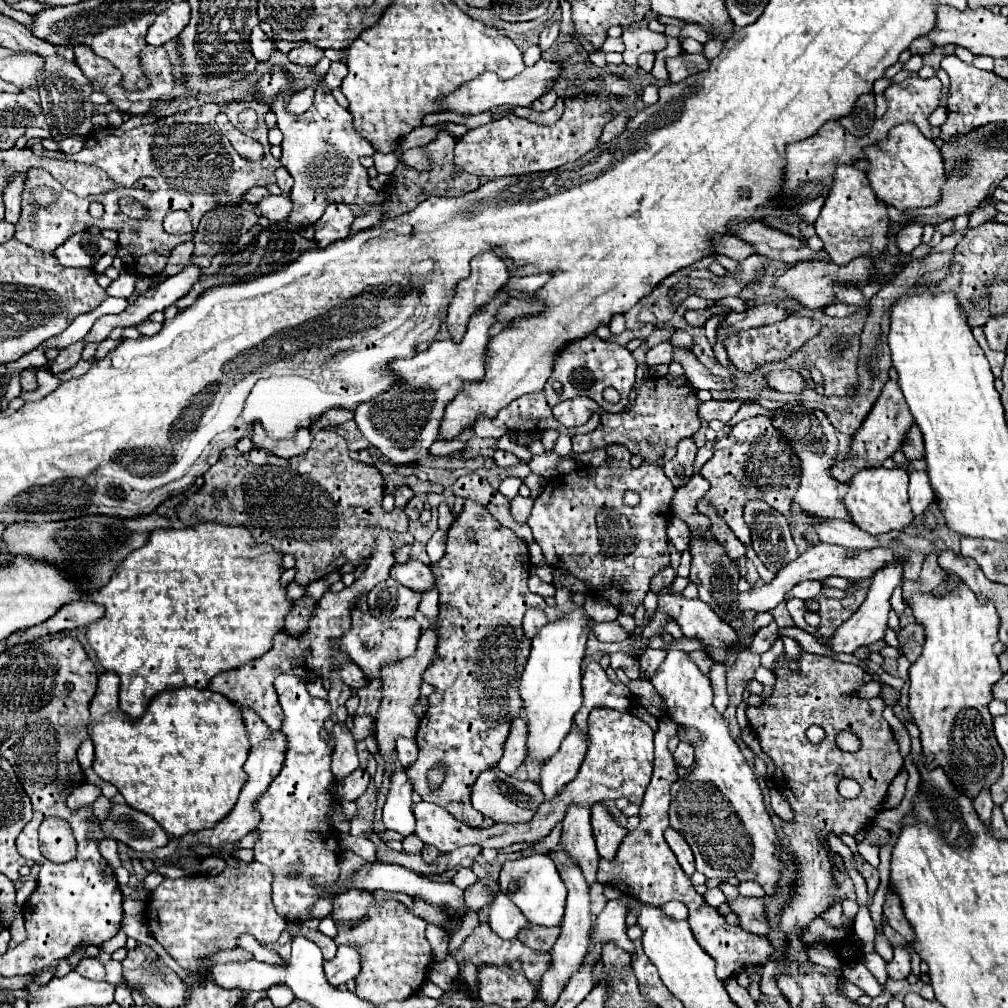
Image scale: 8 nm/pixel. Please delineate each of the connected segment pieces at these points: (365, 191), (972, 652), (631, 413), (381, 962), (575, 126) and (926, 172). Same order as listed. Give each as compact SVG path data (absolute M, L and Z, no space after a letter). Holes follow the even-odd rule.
M323 82L315 92L313 106L305 114L289 116L285 110L285 102L287 94L277 96L277 100L271 104L271 110L277 116L277 128L283 132L281 164L295 180L289 194L293 210L287 220L295 226L309 226L315 224L325 208L333 202L359 206L381 202L381 194L369 186L367 170L359 164L359 156L373 156L375 148L353 128L353 116L349 114L349 110L341 108L331 94L323 92Z
M945 570L943 586L947 588L945 592L933 594L921 592L919 580L903 580L901 584L905 604L911 606L917 624L921 624L925 630L925 644L921 656L909 668L909 710L913 722L921 730L923 754L931 758L929 768L941 764L943 768L947 768L953 784L957 784L963 792L969 792L969 796L975 798L979 790L989 788L991 782L997 780L997 776L1001 774L1003 760L1003 752L993 732L993 718L987 710L987 704L991 702L991 686L1003 676L997 656L993 654L993 644L999 640L999 616L995 612L995 606L991 602L981 602L975 592L961 578L957 578L957 574ZM951 582L955 582L955 588L949 588Z
M667 374L653 382L651 378L647 378L637 386L637 398L629 410L619 414L599 410L601 414L599 426L585 436L573 436L573 450L587 452L591 448L623 444L625 448L629 448L631 454L641 456L645 462L663 466L667 460L675 456L679 440L693 436L699 430L701 426L701 420L697 414L699 404L701 402L697 398L697 390L691 386L687 376Z
M347 890L333 900L333 922L337 926L337 936L333 938L337 946L355 946L361 954L361 972L355 978L355 992L361 998L373 1000L375 1004L387 1004L387 1002L403 1002L409 996L413 996L427 978L427 968L431 966L431 950L425 940L425 920L417 918L403 902L399 900L375 900L371 892L359 892L359 890Z
M601 94L583 100L565 98L563 116L553 126L539 126L515 114L505 114L485 126L467 130L467 134L455 144L455 164L469 174L487 178L555 170L591 152L599 144L601 130L611 118L613 114L607 96Z
M905 122L889 130L889 136L879 144L863 148L869 162L867 178L879 200L895 206L897 210L909 210L919 206L931 206L941 196L941 184L945 182L943 160L939 148L925 138L913 122Z

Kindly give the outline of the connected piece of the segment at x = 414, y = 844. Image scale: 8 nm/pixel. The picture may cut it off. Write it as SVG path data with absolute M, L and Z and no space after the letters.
M413 833L402 841L403 849L407 853L420 854L424 848L424 843Z

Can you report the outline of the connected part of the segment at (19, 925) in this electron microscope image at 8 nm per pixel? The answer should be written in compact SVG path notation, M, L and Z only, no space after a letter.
M21 908L15 912L15 918L13 918L11 926L9 926L9 932L11 932L11 938L13 938L15 942L25 940L25 926L23 926L23 914L21 914Z

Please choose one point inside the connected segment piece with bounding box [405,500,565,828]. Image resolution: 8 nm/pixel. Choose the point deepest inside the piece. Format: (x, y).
(474, 700)

